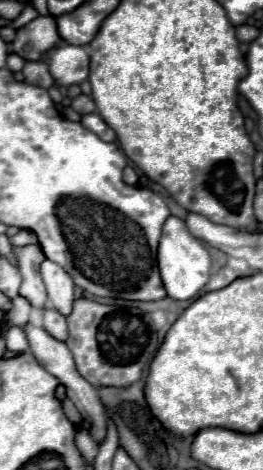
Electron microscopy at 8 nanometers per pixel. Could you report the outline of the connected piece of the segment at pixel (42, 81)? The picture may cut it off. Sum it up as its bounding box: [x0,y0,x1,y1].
[23,61,53,89]

